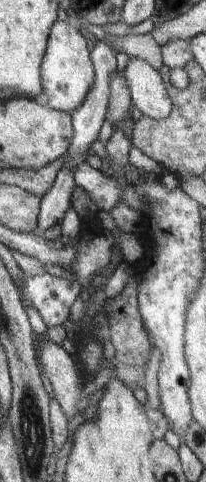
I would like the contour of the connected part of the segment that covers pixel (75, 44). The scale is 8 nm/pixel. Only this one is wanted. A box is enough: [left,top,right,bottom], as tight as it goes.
[41,19,94,113]

